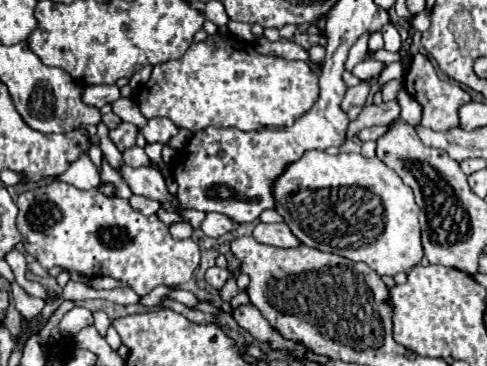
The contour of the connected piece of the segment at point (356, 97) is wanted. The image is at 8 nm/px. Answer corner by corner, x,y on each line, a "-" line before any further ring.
366,81
366,83
360,83
358,87
350,87
348,91
346,91
346,97
344,97
344,101
342,101
342,111
348,111
350,107
354,107
354,105
364,105
364,101
366,101
366,95
368,95
368,89
370,89
370,83

